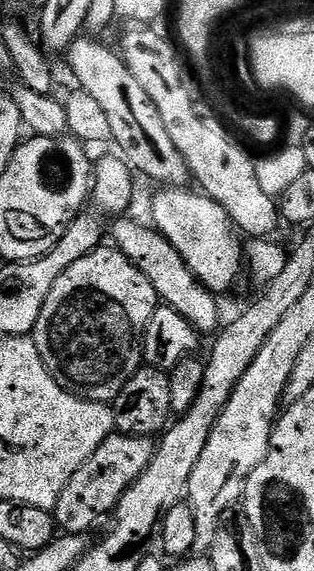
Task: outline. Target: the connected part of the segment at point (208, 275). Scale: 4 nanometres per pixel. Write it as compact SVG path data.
M164 188L159 192L161 194L152 202L153 220L151 219L151 221L154 223L155 229L159 230L162 236L166 236L166 240L170 240L170 244L174 244L174 248L178 248L178 252L182 256L182 260L186 260L190 272L194 272L196 279L207 290L217 296L223 295L223 290L230 289L239 280L240 274L242 278L242 271L246 266L246 246L243 241L240 243L241 235L233 226L230 216L226 216L222 207L204 192L197 192L192 188Z

